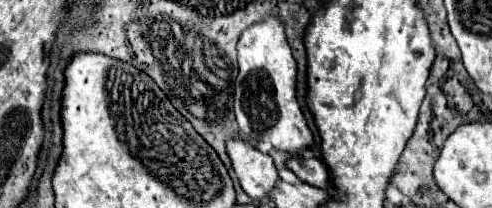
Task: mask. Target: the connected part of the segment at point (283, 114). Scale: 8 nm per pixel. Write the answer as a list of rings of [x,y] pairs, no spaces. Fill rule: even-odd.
[[[266,17],[262,23],[256,23],[248,27],[238,41],[238,65],[240,73],[236,77],[236,91],[234,91],[234,111],[236,111],[236,121],[240,125],[240,131],[254,139],[256,143],[266,141],[272,143],[274,149],[286,151],[290,155],[298,155],[300,151],[312,147],[314,143],[314,133],[310,131],[306,117],[300,109],[300,101],[296,95],[296,61],[292,57],[290,45],[284,35],[284,25],[276,17]]]

